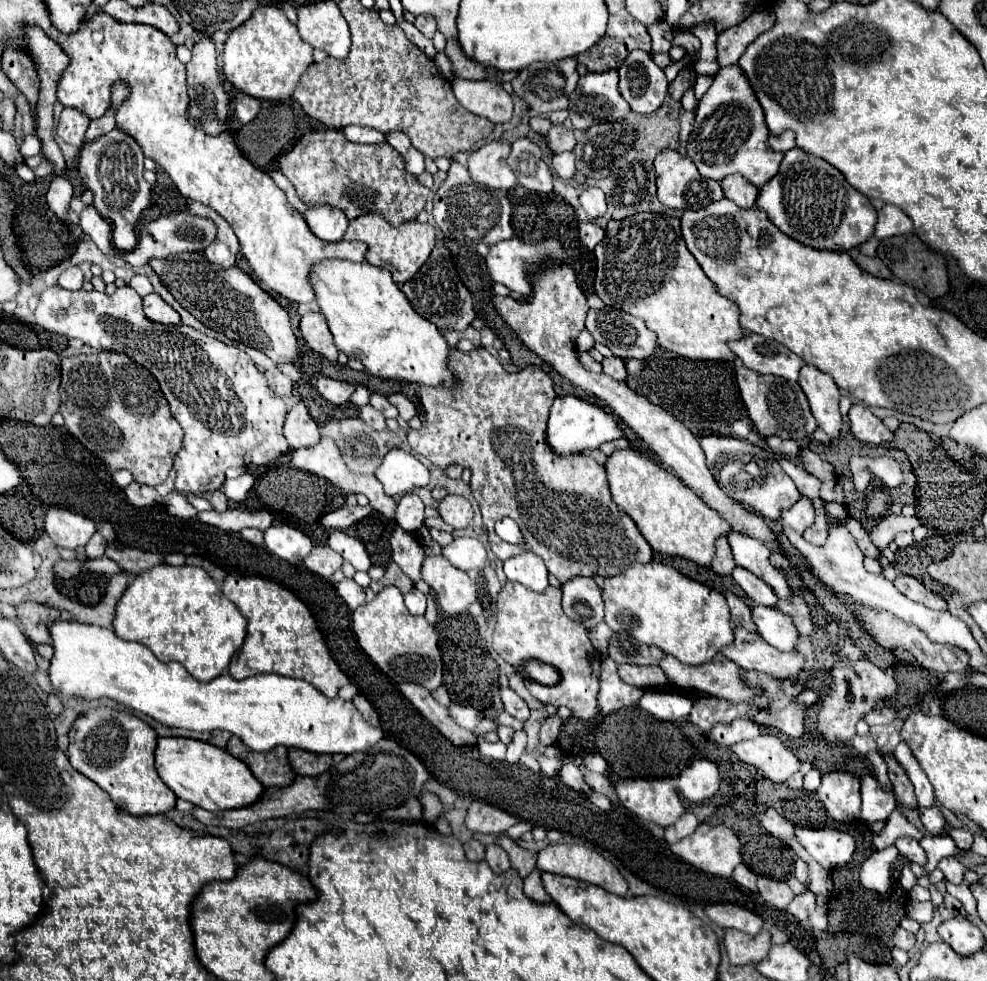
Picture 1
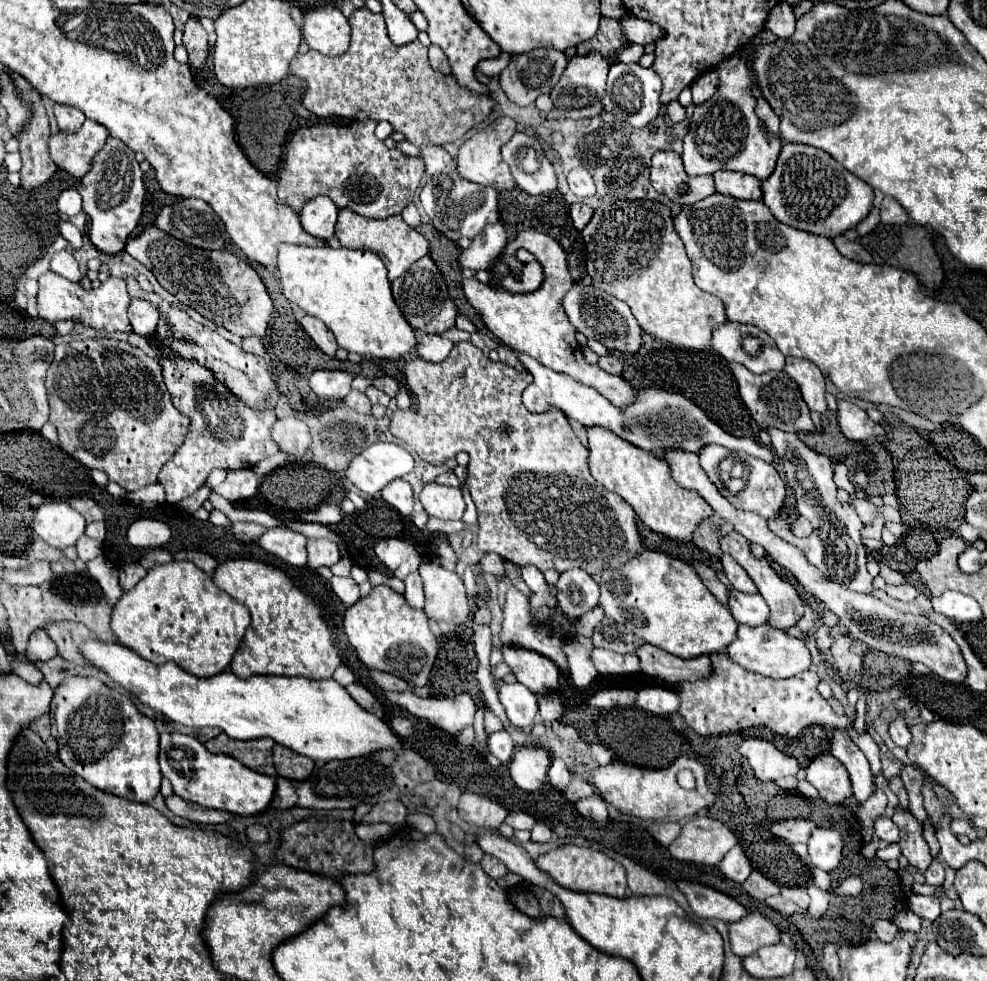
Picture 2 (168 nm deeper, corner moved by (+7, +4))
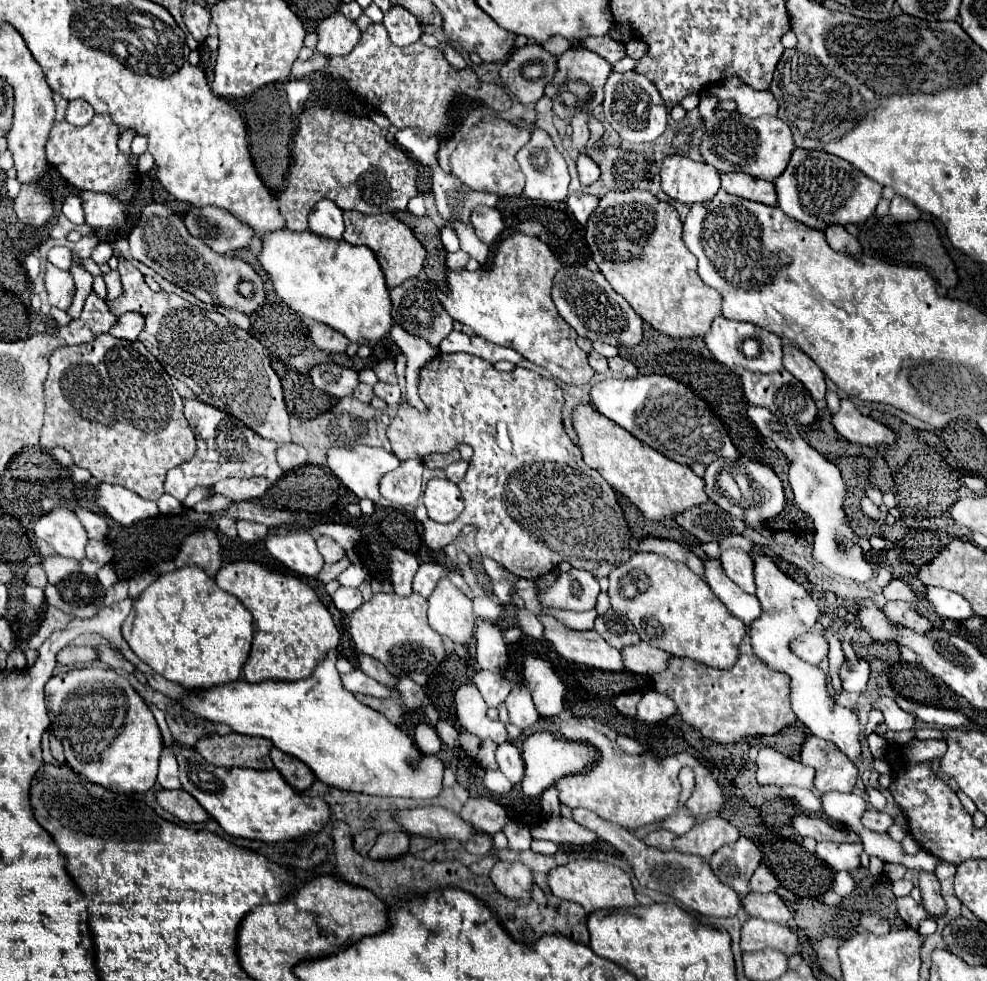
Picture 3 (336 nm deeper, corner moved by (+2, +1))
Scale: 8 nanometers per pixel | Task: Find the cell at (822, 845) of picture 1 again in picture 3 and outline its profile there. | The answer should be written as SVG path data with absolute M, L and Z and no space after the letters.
M817 843L816 855L835 871L851 871L859 867L859 857L863 853L862 843Z

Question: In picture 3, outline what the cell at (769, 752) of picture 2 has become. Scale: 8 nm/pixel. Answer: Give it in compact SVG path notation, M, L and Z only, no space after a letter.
M769 747L759 749L755 763L757 763L757 781L761 785L797 785L805 789L813 787L815 769L799 761L793 761L775 749Z

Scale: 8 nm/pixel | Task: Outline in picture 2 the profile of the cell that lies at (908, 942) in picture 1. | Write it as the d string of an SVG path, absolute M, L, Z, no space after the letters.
M876 920L876 922L872 924L872 928L874 928L874 932L878 934L878 938L880 938L882 942L894 940L894 936L896 936L896 932L898 932L898 928L896 928L890 920Z

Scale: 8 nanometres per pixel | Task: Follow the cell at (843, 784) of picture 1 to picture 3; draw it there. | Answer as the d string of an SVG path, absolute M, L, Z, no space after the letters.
M815 735L807 737L801 749L801 761L815 769L815 787L821 793L849 793L857 783L857 767L835 745Z

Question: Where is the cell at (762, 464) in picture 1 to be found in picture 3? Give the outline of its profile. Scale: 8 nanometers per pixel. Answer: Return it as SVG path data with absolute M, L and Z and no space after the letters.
M725 459L713 461L705 475L705 491L713 503L723 507L723 511L747 521L747 523L763 523L771 517L777 517L785 507L785 491L781 485L781 479L775 475L771 467L765 463L749 461L749 459L737 459L727 467Z

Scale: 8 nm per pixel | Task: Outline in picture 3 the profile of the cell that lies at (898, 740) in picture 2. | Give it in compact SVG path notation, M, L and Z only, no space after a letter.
M879 697L873 707L877 707L877 709L883 711L883 715L885 715L885 725L887 725L891 731L905 731L905 729L913 729L913 727L915 727L913 715L907 713L907 711L903 711L903 709L895 703L895 699L891 699L891 697Z

